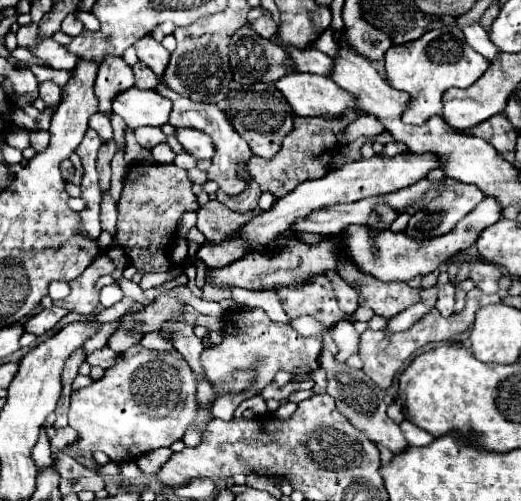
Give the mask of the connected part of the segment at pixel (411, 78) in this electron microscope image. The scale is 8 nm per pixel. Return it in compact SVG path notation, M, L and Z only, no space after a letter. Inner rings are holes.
M441 24L435 30L425 32L421 38L407 42L403 46L391 46L385 54L385 72L387 82L393 88L405 90L411 94L409 110L403 114L405 124L423 124L431 116L441 114L441 96L447 88L467 88L475 80L483 76L489 62L475 52L467 42L457 26Z

